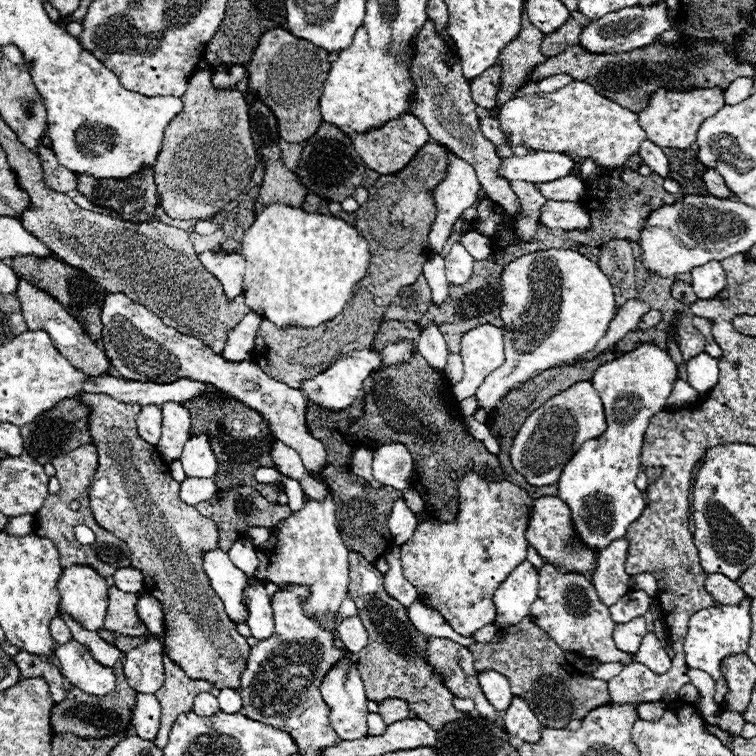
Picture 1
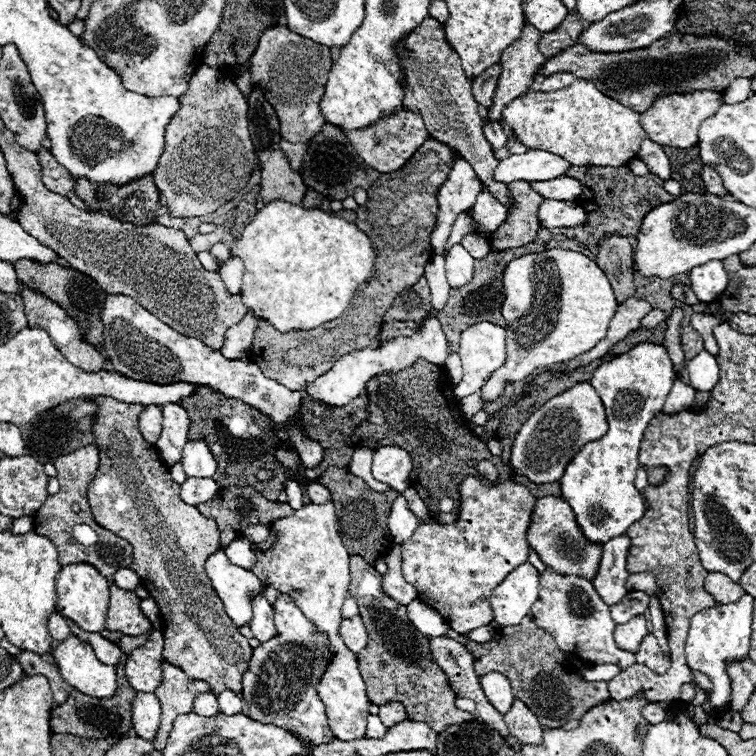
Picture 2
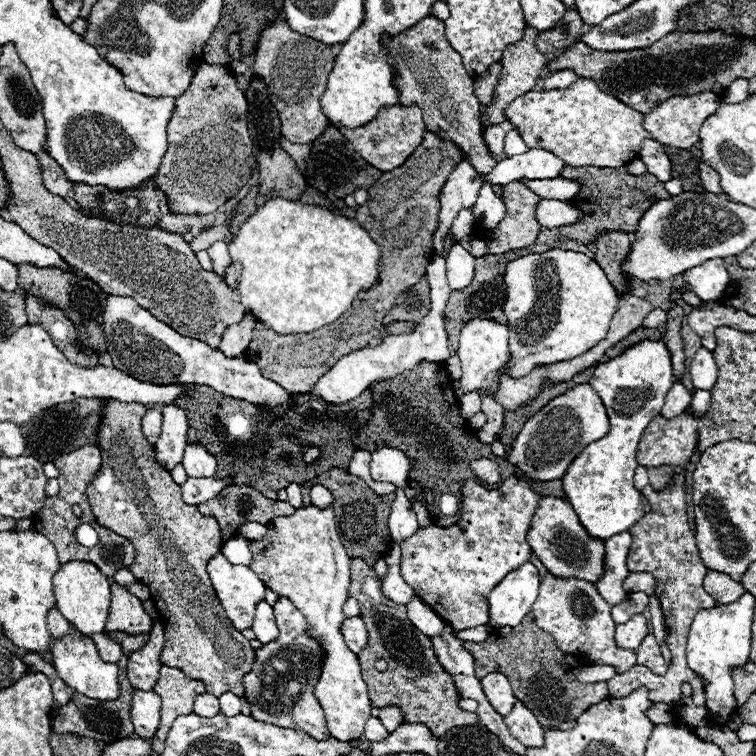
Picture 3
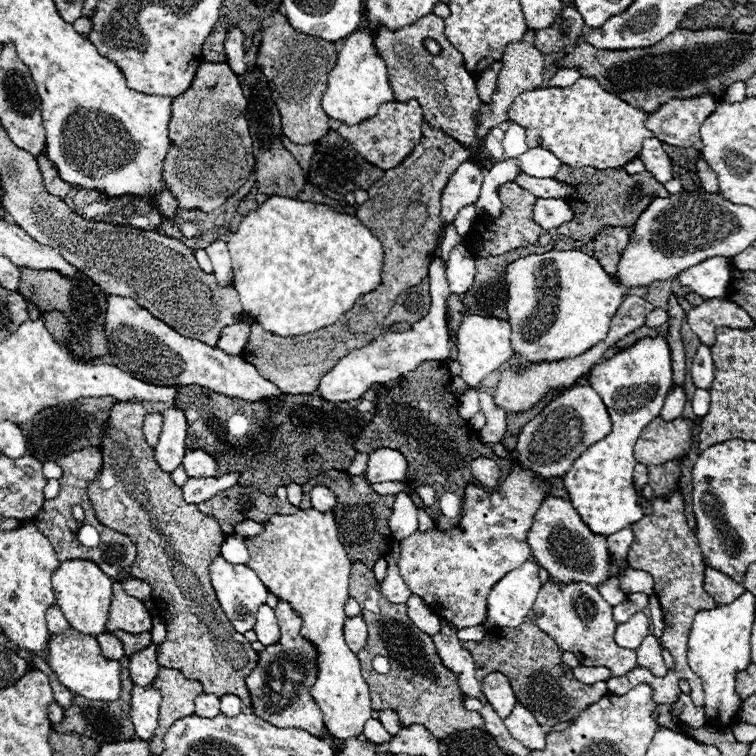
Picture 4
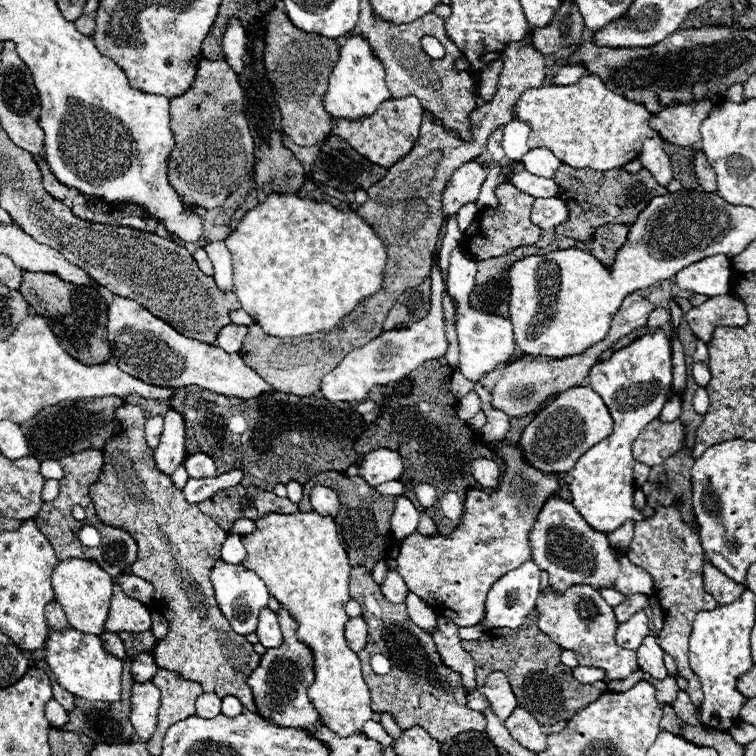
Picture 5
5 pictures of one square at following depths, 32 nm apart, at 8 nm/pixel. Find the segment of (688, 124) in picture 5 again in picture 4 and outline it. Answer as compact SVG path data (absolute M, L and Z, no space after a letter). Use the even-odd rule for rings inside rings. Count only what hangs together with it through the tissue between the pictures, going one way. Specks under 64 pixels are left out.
M700 96L690 100L670 100L668 104L660 106L658 112L652 112L646 120L646 128L654 132L656 138L662 138L662 142L672 146L694 146L700 140L700 124L704 118L708 118L716 110L718 102L712 96Z

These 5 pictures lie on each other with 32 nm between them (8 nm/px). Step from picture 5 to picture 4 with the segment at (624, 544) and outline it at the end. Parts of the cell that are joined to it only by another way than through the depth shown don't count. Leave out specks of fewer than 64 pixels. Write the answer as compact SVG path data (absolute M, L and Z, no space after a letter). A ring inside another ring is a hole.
M626 526L626 528L622 528L622 530L618 530L618 532L608 536L608 550L612 554L614 564L622 566L622 560L626 558L630 544L632 544L632 530L630 530L630 526Z

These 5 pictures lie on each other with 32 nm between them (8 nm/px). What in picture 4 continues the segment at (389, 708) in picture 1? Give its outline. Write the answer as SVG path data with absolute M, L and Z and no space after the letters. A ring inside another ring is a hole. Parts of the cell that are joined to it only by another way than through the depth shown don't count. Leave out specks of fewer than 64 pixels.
M382 710L382 712L380 712L380 722L382 722L382 726L386 728L386 732L388 732L390 736L396 736L396 734L398 734L398 716L396 716L396 712L392 712L392 710Z

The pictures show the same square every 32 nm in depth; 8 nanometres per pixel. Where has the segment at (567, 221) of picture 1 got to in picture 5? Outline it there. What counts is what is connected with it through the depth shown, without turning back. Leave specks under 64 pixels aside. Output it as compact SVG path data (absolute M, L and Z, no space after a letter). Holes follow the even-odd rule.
M536 198L536 202L532 204L532 214L530 220L538 226L538 228L556 228L558 224L562 224L568 216L568 210L564 206L562 200L558 198Z

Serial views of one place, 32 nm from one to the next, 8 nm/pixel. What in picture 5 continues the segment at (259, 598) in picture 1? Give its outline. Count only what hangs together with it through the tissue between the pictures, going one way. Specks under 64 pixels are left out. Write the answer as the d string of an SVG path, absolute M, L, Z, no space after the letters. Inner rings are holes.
M268 608L262 610L262 618L258 622L256 634L260 638L260 644L266 646L266 648L280 648L282 642L284 642L284 636L282 636L282 630L280 630L280 624L278 624L278 618Z

